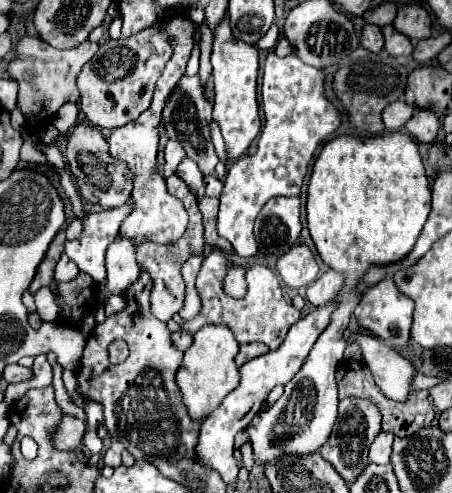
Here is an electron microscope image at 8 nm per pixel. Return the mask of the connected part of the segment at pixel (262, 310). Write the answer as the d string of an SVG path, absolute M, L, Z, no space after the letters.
M215 248L209 250L209 252L211 254L205 256L201 272L197 276L197 284L195 284L197 294L201 298L201 310L199 310L199 314L195 318L183 320L181 330L189 332L189 334L195 334L205 324L225 324L225 326L229 326L233 330L239 344L263 342L271 350L277 350L277 346L285 340L289 326L295 324L301 318L301 312L283 298L277 276L265 266L249 266L249 272L247 272L247 286L249 286L247 296L243 300L235 300L235 298L227 296L223 292L223 288L221 288L221 280L225 276L227 264L231 264L231 260L223 252L219 252Z

